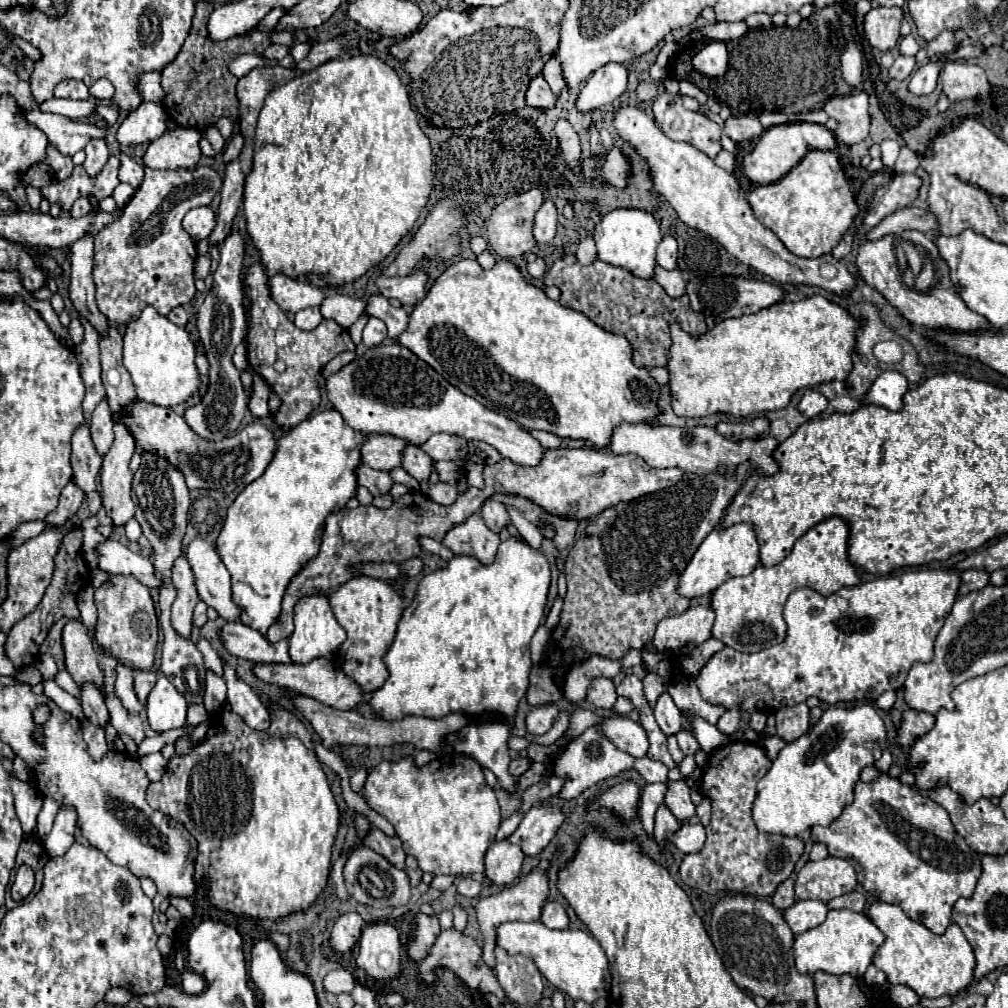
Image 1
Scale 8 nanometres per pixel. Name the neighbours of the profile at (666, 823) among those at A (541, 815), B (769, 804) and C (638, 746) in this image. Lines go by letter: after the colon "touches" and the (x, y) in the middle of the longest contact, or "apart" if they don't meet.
A: apart
B: apart
C: apart

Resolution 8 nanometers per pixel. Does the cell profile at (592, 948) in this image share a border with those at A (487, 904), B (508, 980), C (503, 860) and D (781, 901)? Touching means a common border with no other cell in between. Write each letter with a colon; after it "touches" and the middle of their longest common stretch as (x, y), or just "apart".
A: touches (510, 920)
B: touches (524, 956)
C: apart
D: apart

